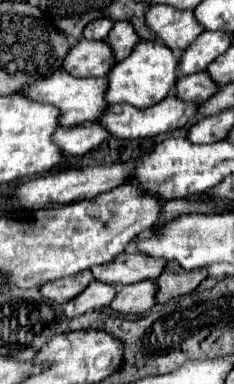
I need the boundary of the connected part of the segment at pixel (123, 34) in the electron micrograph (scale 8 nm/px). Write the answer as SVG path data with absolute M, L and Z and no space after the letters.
M118 21L118 23L114 23L112 31L108 33L106 43L110 45L112 55L114 55L114 61L118 63L118 61L122 61L122 59L126 59L130 55L130 51L138 43L138 35L134 33L134 29L132 29L130 23Z

